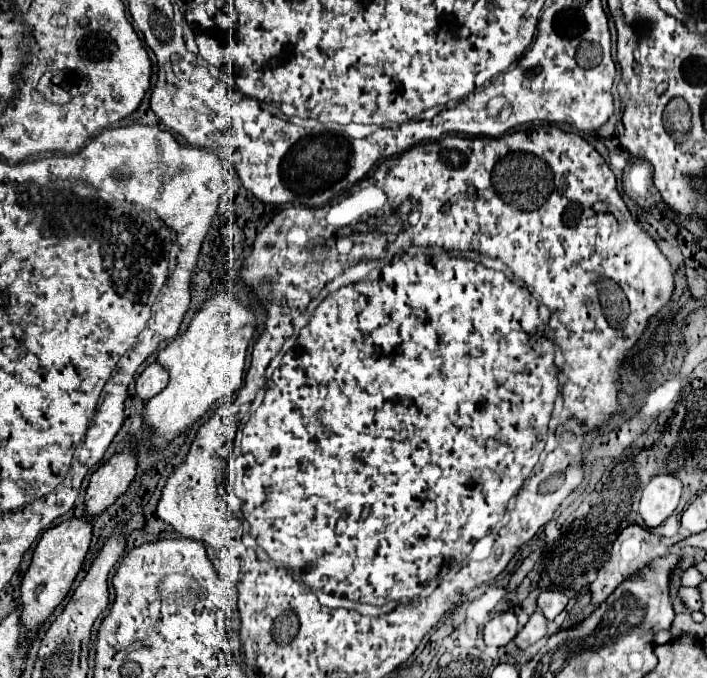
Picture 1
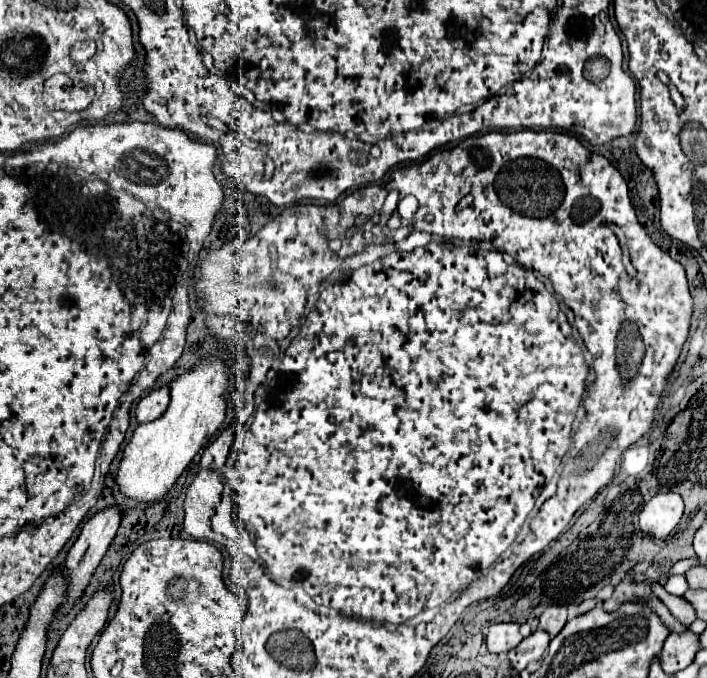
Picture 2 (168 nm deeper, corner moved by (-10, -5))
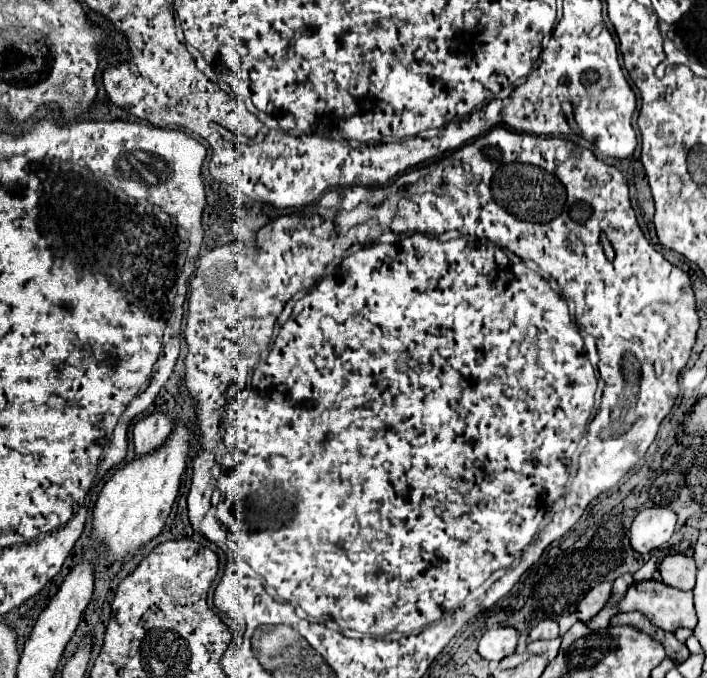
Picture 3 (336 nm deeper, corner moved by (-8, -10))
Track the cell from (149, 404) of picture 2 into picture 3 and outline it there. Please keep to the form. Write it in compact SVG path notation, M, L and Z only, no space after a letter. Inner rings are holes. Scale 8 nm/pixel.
M154 411L154 413L146 415L144 419L140 419L134 425L134 447L136 447L136 453L150 453L150 451L154 451L156 447L160 447L166 441L166 435L170 431L172 431L172 421L170 421L170 417L164 411Z

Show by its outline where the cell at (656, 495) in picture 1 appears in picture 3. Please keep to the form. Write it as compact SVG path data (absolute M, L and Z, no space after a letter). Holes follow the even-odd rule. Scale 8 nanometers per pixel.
M650 507L640 511L630 527L630 543L638 553L662 547L676 529L676 513L670 507Z

